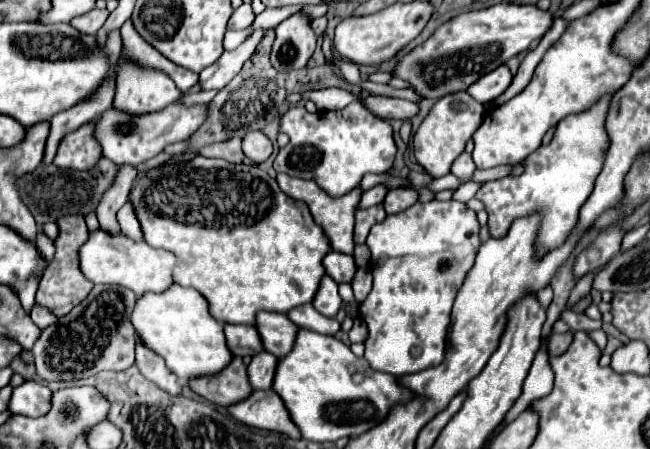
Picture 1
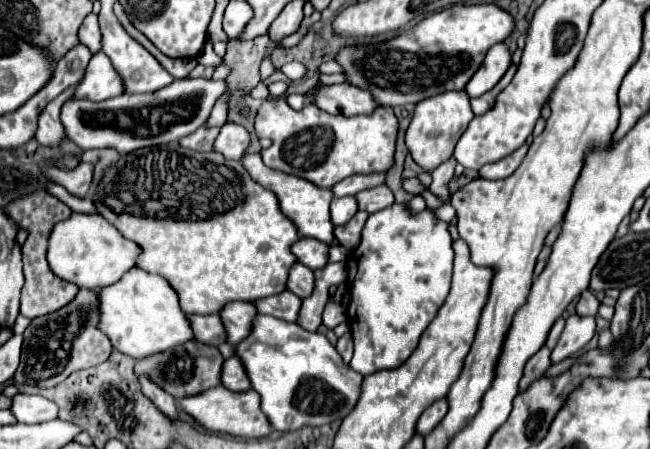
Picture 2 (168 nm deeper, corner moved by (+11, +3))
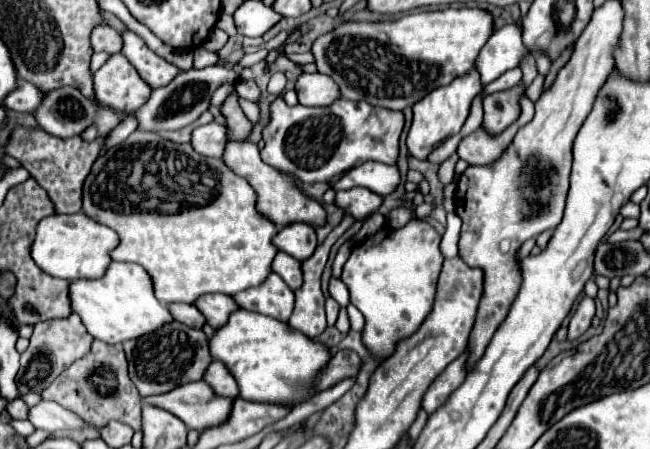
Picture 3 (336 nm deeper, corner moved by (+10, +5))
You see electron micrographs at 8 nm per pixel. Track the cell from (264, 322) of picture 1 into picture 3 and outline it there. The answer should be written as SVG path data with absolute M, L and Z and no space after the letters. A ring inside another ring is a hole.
M202 295L196 301L196 307L204 313L208 325L212 325L214 329L224 327L228 321L228 315L234 313L234 309L240 309L232 297L226 295Z

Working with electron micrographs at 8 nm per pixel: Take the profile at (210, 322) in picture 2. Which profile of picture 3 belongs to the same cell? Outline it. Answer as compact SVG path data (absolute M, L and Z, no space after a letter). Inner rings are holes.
M174 303L174 305L168 305L170 313L174 315L176 321L188 325L188 327L198 327L202 329L206 325L204 321L204 315L194 307L194 305L186 305L186 303Z

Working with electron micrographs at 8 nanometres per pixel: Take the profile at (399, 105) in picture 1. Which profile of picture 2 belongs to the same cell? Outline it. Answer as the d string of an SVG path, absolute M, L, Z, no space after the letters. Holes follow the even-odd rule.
M349 83L321 85L311 97L311 103L325 113L343 115L343 117L371 113L377 107L377 103L369 97L369 93Z

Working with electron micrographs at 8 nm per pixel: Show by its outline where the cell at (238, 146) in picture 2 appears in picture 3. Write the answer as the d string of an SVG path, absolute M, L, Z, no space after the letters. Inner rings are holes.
M220 123L202 125L192 133L194 149L206 157L222 157L226 143L228 143L226 125L220 125Z

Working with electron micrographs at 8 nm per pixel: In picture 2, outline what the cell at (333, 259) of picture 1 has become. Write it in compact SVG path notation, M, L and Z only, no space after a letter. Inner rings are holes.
M301 237L291 245L291 251L297 257L297 261L309 269L321 269L327 265L329 247L323 241Z

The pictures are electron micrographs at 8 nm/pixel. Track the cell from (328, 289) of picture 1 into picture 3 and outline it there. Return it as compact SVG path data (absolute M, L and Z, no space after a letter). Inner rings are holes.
M280 251L272 263L272 269L274 269L274 273L278 273L288 283L288 287L292 291L296 291L302 285L302 265L298 259Z

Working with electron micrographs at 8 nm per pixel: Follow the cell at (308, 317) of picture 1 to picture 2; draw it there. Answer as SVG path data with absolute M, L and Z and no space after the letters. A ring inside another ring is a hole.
M285 289L277 295L257 299L253 305L257 307L257 313L261 313L261 315L271 315L271 317L277 317L283 321L297 321L297 313L301 309L301 299Z

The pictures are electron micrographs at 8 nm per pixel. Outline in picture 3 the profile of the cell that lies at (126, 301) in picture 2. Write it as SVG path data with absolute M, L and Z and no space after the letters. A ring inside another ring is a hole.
M112 261L106 275L100 279L72 281L70 299L74 313L82 317L82 323L86 325L88 333L94 339L110 345L140 339L142 335L154 333L158 327L174 321L168 307L156 299L150 275L136 263Z

